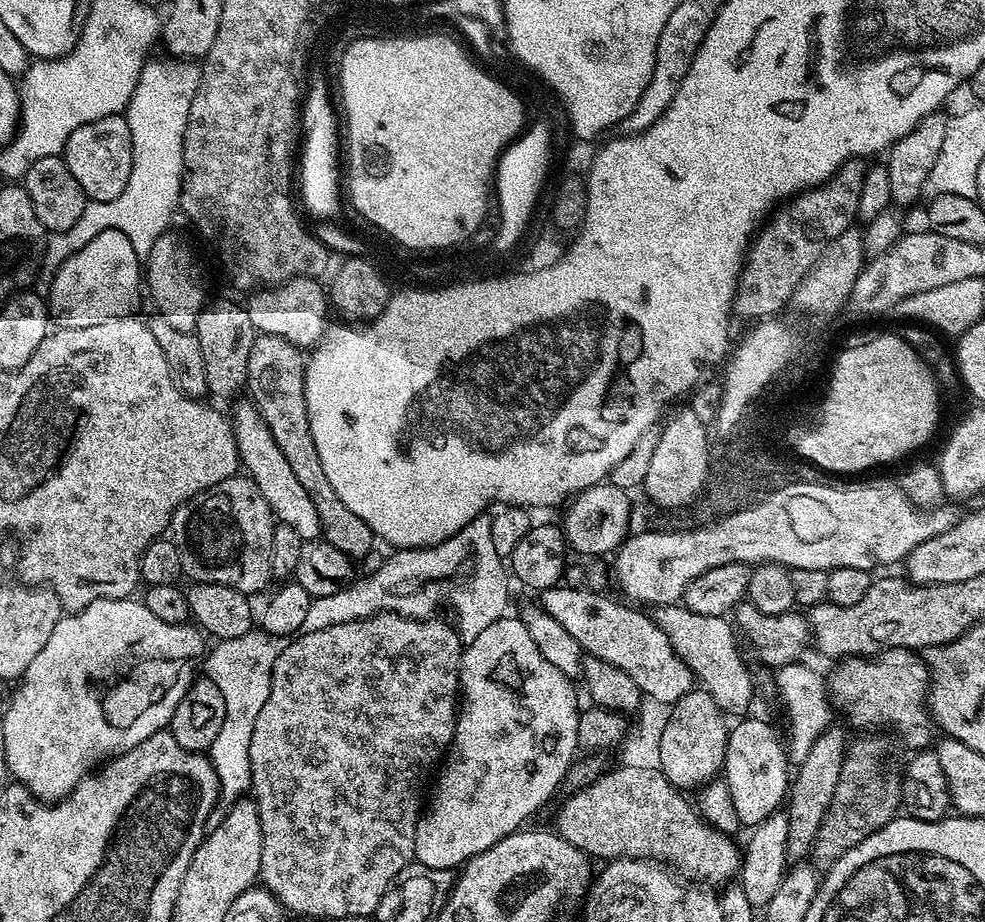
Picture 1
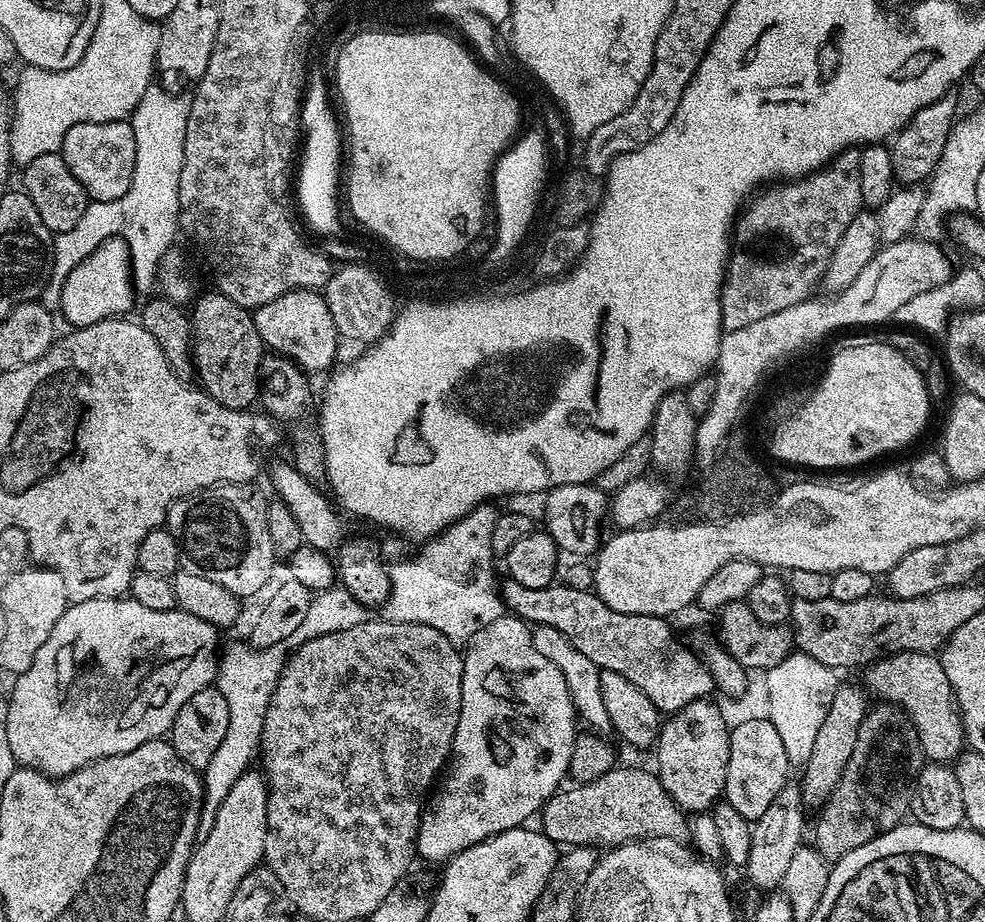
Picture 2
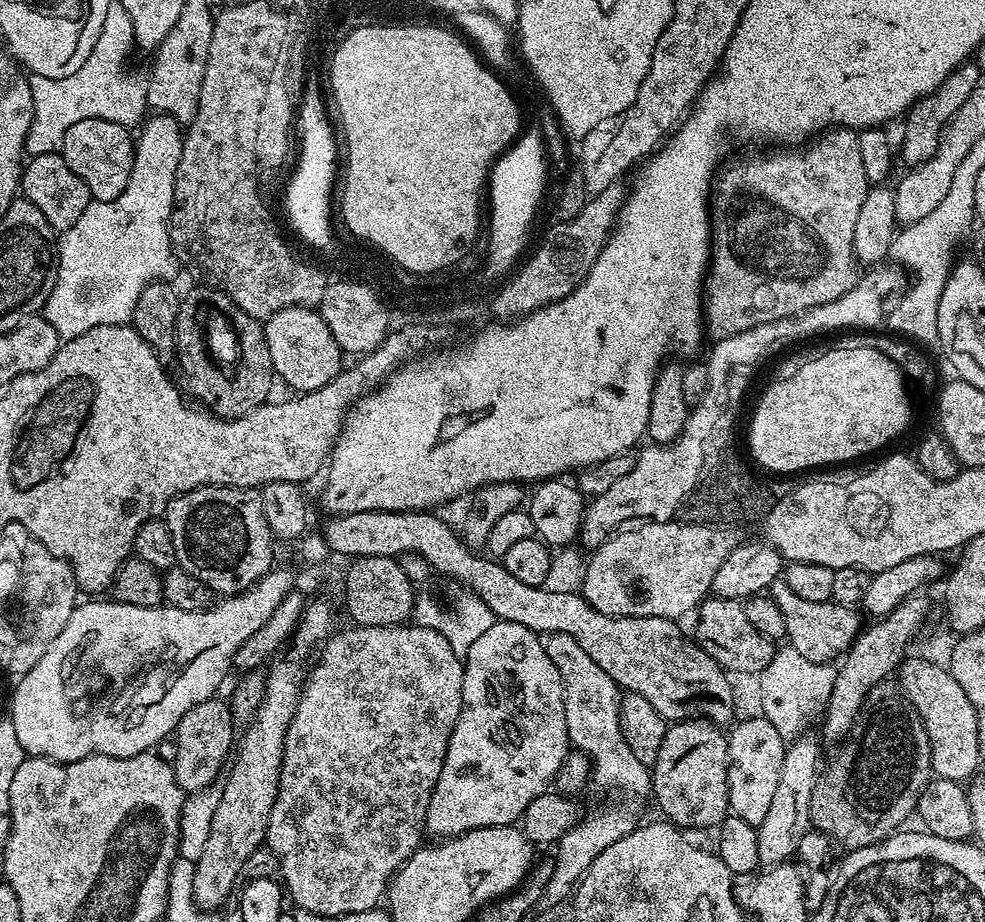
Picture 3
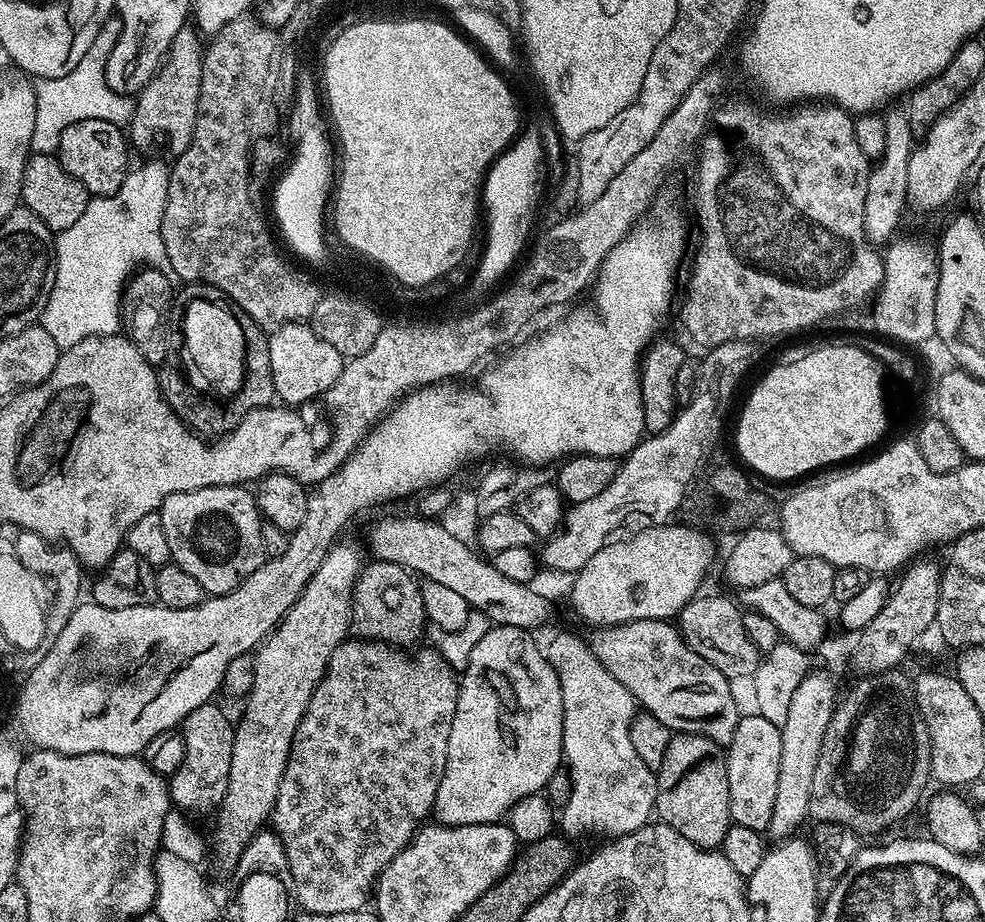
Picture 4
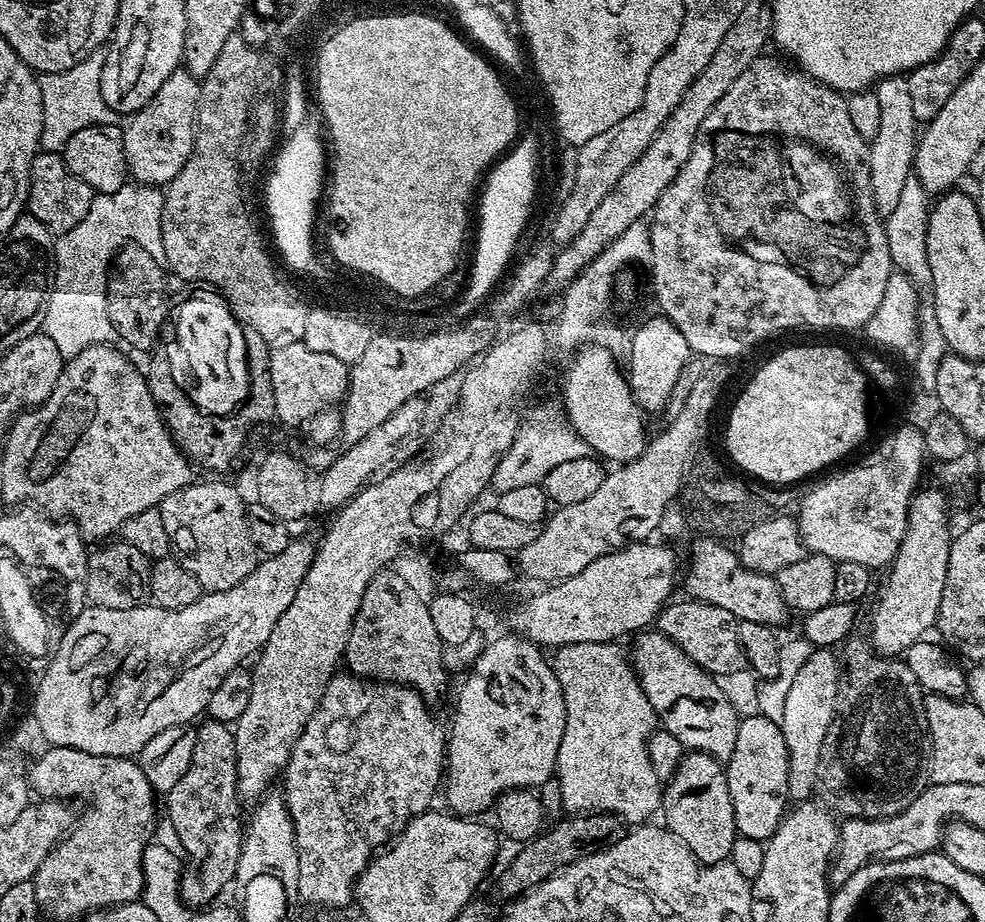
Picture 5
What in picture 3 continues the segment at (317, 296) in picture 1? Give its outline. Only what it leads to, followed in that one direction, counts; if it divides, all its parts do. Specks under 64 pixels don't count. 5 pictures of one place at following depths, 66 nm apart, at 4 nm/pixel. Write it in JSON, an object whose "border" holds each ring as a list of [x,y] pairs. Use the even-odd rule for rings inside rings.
{"border":[[[283,308],[263,321],[263,327],[275,375],[284,379],[293,393],[318,390],[342,371],[338,342],[334,342],[330,326],[326,326],[316,308]]]}

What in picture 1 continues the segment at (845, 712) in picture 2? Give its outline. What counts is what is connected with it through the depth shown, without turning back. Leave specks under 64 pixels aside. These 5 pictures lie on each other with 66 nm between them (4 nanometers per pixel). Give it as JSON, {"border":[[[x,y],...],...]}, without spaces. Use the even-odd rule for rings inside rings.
{"border":[[[829,726],[818,734],[810,752],[795,769],[786,797],[786,811],[790,822],[790,838],[786,842],[789,861],[804,862],[809,859],[814,838],[818,838],[818,830],[822,826],[822,818],[826,818],[826,810],[830,810],[830,802],[834,798],[834,790],[842,774],[842,762],[849,743],[849,737],[844,737],[842,729]]]}

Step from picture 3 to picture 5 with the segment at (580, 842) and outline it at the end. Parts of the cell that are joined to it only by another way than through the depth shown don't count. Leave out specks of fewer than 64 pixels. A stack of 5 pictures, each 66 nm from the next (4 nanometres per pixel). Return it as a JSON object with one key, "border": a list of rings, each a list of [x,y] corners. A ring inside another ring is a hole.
{"border":[[[574,642],[567,644],[561,648],[555,649],[554,655],[551,657],[552,673],[558,678],[558,686],[562,686],[562,698],[564,699],[564,709],[566,710],[566,730],[562,734],[562,746],[558,746],[558,758],[556,759],[556,770],[554,777],[561,783],[562,802],[564,803],[564,811],[568,814],[587,814],[590,812],[609,812],[620,817],[625,824],[629,826],[640,826],[648,820],[652,815],[661,811],[661,793],[662,782],[658,778],[658,774],[654,774],[654,766],[650,762],[650,754],[648,753],[648,739],[652,737],[652,733],[658,728],[658,715],[646,698],[646,694],[642,690],[640,680],[636,677],[636,670],[632,667],[629,657],[620,649],[621,645],[616,642],[599,644],[598,642]]]}

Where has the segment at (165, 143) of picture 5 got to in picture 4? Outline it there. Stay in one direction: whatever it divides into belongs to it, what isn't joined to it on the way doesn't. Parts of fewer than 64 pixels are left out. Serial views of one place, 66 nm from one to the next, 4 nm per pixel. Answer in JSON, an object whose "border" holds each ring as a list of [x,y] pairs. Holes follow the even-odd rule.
{"border":[[[185,26],[178,30],[170,50],[160,63],[160,69],[150,78],[150,82],[135,97],[132,110],[132,123],[126,132],[133,149],[152,148],[165,140],[172,154],[179,154],[190,146],[194,126],[198,118],[198,94],[202,90],[202,62],[204,48],[197,29]]]}

